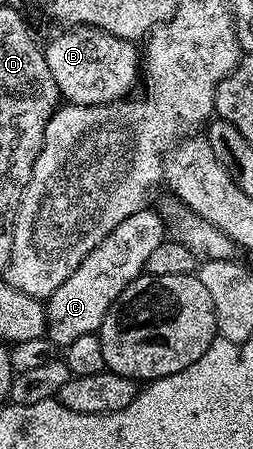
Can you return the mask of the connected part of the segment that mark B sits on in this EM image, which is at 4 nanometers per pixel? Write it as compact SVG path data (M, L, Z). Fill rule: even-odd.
M76 24L74 26L64 27L64 32L59 32L52 38L48 44L45 44L43 53L45 54L45 62L49 62L49 74L53 74L53 82L57 82L57 90L60 97L68 104L80 104L81 106L93 106L94 104L113 104L116 100L124 99L128 95L127 92L131 87L136 87L137 81L141 76L141 54L134 43L117 38L113 34L109 34L100 28L94 28L92 24Z

